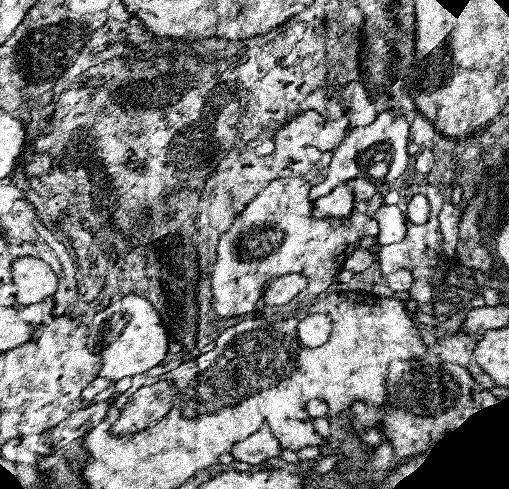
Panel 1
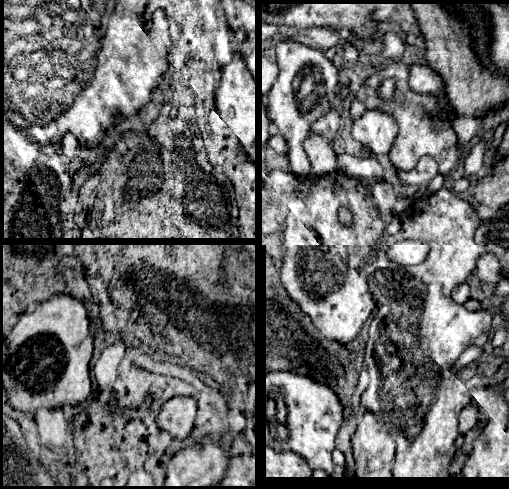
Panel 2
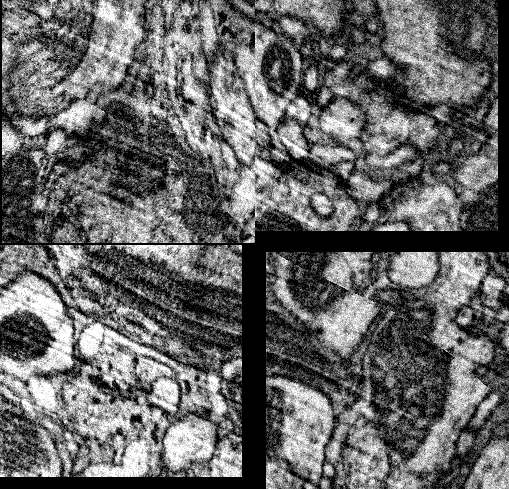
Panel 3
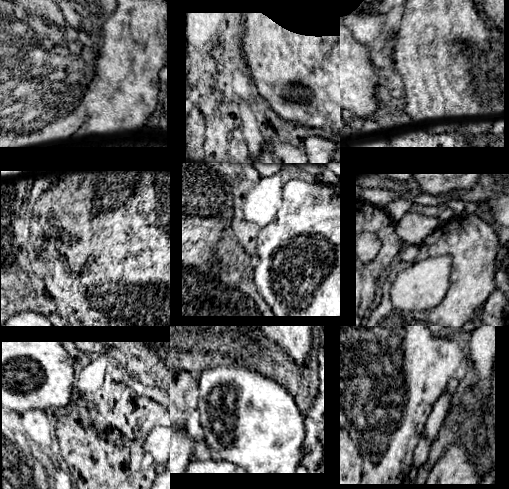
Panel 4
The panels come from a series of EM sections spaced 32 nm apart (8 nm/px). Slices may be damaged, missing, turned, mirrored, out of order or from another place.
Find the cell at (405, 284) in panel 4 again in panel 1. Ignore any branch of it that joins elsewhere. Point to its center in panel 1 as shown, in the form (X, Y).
(313, 330)

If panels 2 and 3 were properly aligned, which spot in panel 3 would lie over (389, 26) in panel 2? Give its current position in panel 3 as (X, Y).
(349, 16)

